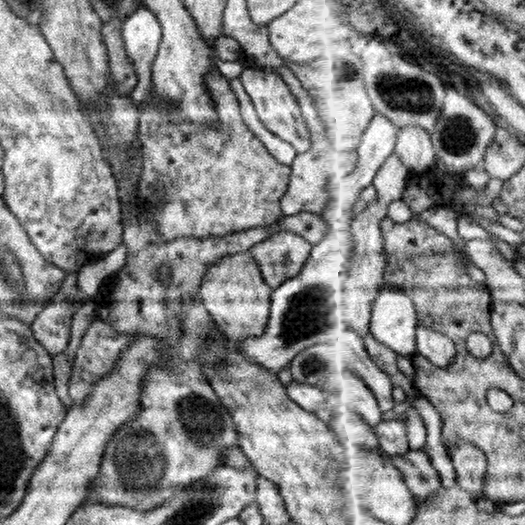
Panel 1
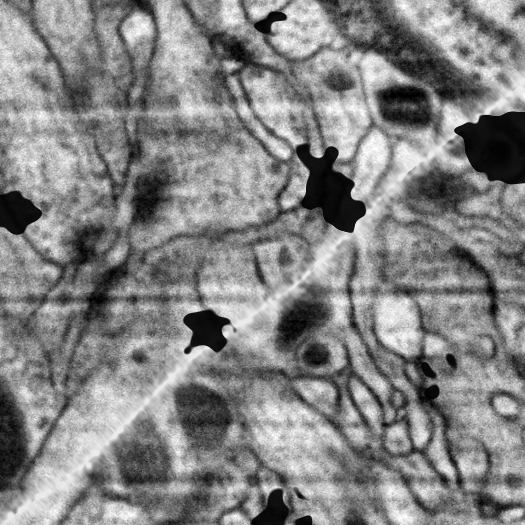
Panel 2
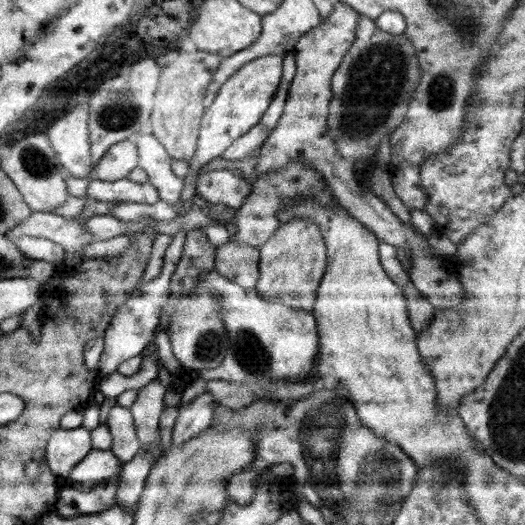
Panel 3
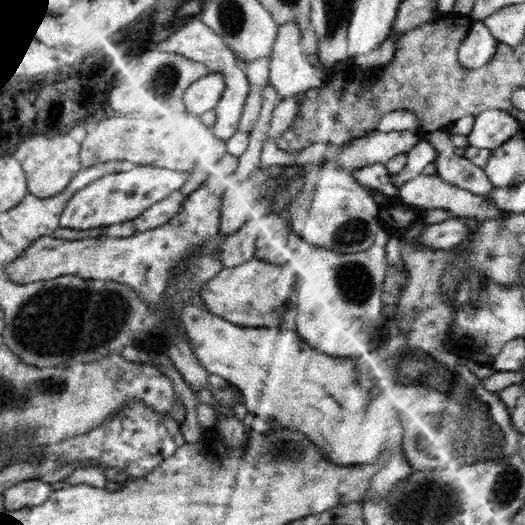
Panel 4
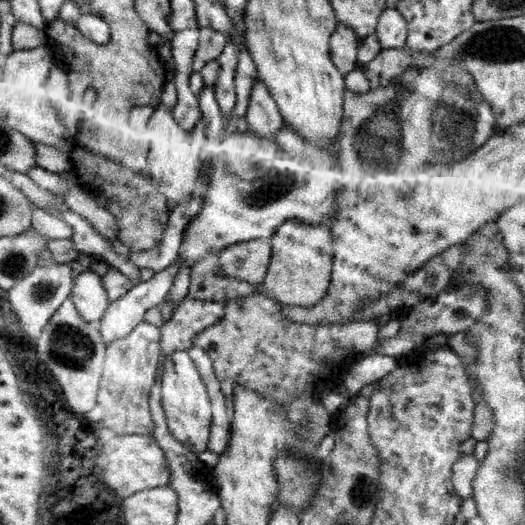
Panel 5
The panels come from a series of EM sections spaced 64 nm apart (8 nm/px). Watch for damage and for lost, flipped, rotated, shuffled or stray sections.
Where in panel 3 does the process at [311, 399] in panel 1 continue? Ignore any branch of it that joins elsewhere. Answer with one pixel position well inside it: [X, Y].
[193, 419]

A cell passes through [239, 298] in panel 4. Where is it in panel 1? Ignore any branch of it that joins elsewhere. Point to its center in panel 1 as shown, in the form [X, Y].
[233, 292]

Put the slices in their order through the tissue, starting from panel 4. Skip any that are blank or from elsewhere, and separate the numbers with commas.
4, 3, 5, 2, 1

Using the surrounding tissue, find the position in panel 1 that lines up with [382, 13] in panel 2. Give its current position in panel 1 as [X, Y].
[384, 5]

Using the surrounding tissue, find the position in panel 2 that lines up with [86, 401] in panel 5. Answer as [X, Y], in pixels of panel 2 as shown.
[368, 66]

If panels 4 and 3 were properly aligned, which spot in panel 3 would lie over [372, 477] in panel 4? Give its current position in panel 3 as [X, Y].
[432, 426]

